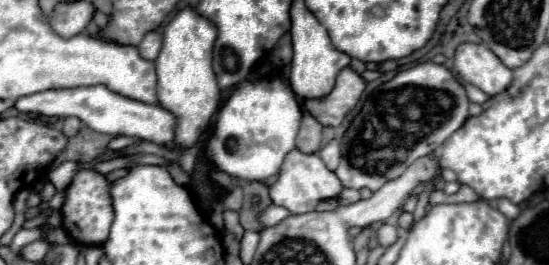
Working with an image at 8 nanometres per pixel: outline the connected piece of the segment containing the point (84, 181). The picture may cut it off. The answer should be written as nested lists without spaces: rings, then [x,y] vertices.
[[[80,170],[74,180],[70,182],[68,190],[66,190],[66,202],[62,206],[62,226],[64,230],[70,234],[70,238],[74,242],[86,244],[86,246],[94,246],[94,244],[102,244],[108,238],[108,228],[112,224],[112,204],[110,204],[110,196],[108,196],[108,182],[104,176],[88,170]]]

